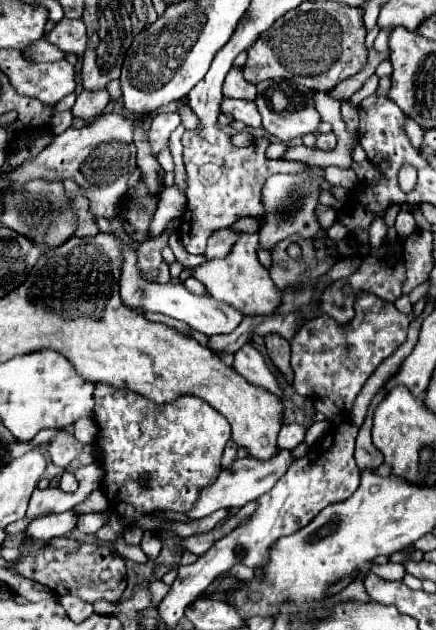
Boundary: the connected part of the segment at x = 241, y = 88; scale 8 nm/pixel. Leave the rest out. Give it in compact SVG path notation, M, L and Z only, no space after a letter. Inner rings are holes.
M231 67L231 73L225 77L225 97L253 101L257 97L257 89L255 89L255 85L245 81L241 69Z

